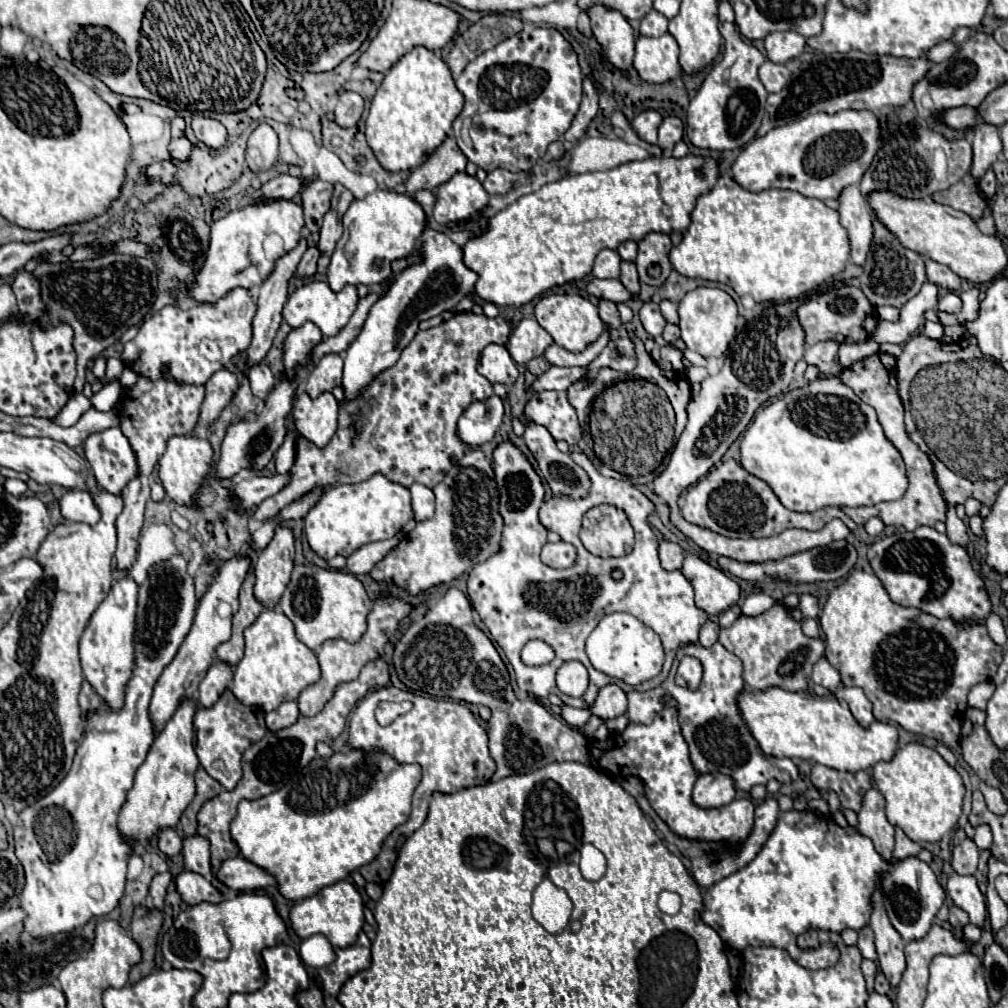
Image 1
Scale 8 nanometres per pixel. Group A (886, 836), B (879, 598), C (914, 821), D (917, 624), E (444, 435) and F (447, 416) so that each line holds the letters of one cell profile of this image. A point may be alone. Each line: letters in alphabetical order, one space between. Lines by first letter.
A
B D
C
E F

